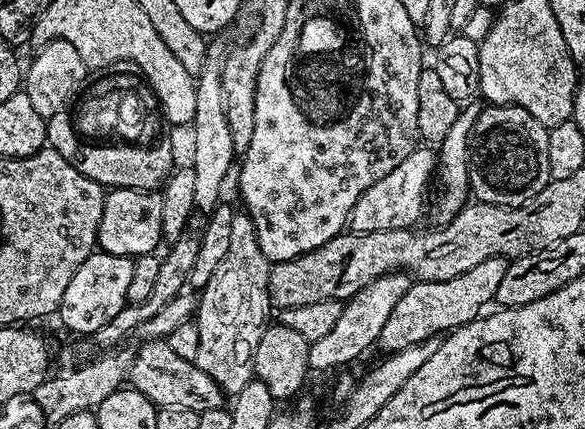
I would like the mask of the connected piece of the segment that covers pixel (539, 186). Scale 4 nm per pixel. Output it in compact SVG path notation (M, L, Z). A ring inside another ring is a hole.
M493 104L481 107L474 122L472 140L468 143L468 187L479 203L503 208L521 208L543 190L550 179L550 158L546 158L548 129L534 114L513 104Z

